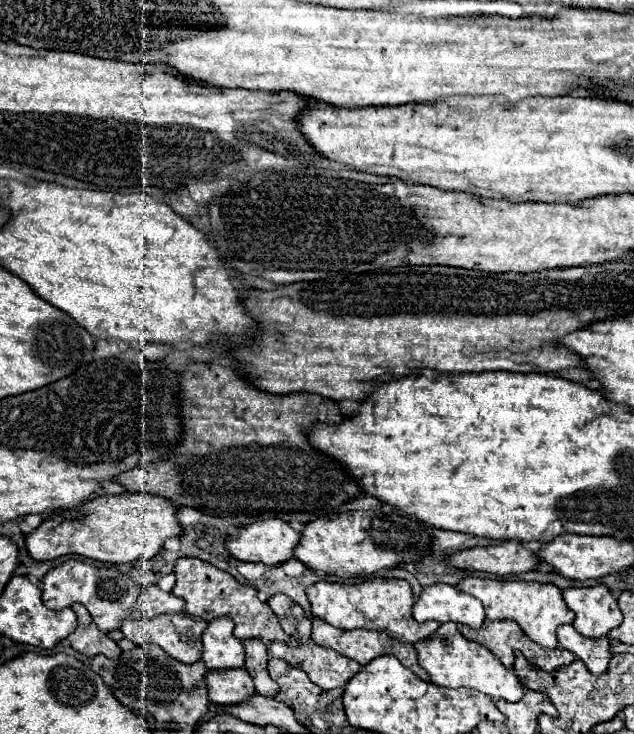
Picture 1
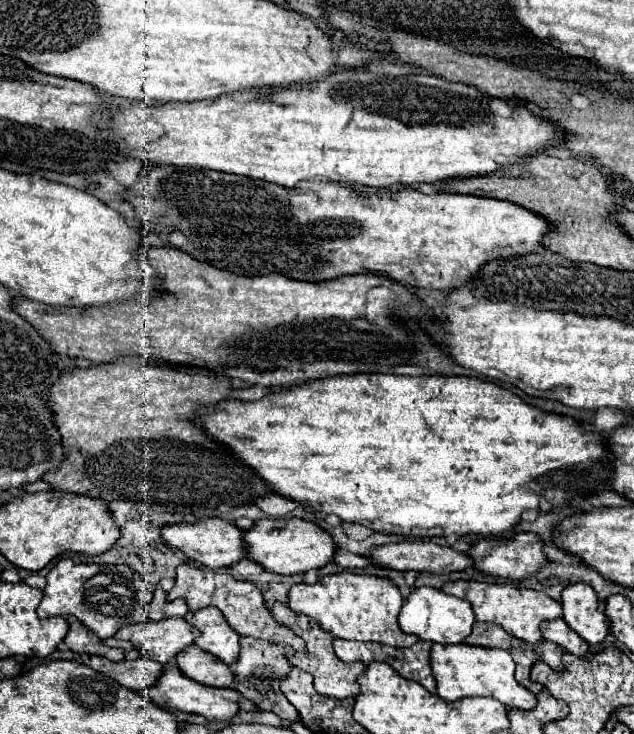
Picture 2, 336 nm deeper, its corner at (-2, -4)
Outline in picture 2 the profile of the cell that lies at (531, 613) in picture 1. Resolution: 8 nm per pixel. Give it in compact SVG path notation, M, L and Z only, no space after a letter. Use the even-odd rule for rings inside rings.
M448 581L442 585L442 591L460 599L466 599L472 605L472 611L476 615L476 621L484 623L498 623L506 633L526 641L526 643L538 643L542 641L540 635L540 623L558 619L562 615L562 607L558 601L550 599L542 591L534 589L518 589L512 585L486 585L478 581Z

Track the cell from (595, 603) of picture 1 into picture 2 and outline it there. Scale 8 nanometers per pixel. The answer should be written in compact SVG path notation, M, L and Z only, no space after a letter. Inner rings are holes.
M568 585L562 591L562 611L564 621L590 645L602 643L608 635L610 623L598 609L598 597L590 585Z

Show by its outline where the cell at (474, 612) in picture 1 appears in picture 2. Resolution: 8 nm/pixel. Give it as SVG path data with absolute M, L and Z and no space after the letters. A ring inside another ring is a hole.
M418 587L404 601L400 615L398 615L398 625L404 633L416 635L422 641L456 645L456 643L462 643L470 635L472 625L474 625L474 613L470 611L470 605L466 603L466 599L450 597L440 589Z

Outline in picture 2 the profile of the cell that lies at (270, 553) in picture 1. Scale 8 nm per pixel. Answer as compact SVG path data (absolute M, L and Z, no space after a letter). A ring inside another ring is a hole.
M198 519L194 523L170 523L162 527L162 539L172 549L186 553L190 561L196 561L212 571L230 567L238 559L246 557L246 545L242 543L242 531L224 519Z

